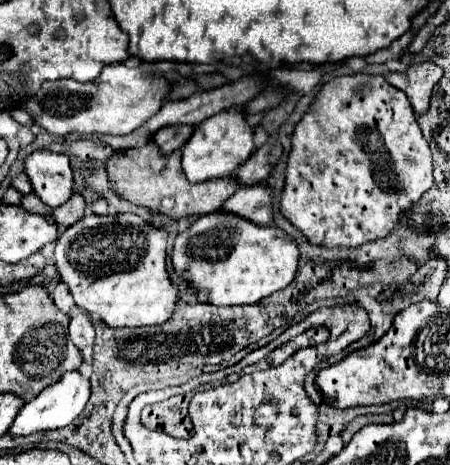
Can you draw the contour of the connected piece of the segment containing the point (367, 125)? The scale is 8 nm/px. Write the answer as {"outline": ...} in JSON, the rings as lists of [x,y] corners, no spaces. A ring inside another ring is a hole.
{"outline":[[[339,76],[339,78],[333,78],[329,80],[319,96],[315,98],[311,110],[303,116],[303,120],[297,124],[295,132],[293,132],[293,138],[291,138],[291,154],[287,158],[287,174],[285,174],[285,186],[283,186],[283,192],[281,192],[281,214],[297,228],[305,234],[305,238],[311,242],[311,244],[317,244],[317,246],[325,246],[325,248],[359,248],[361,244],[365,242],[371,242],[371,240],[379,240],[379,238],[387,238],[391,234],[391,230],[399,224],[399,218],[401,214],[409,212],[415,202],[421,198],[423,192],[427,192],[431,186],[433,186],[433,168],[431,168],[431,148],[427,144],[427,140],[423,138],[421,134],[421,128],[415,120],[415,112],[411,110],[411,104],[407,102],[407,96],[401,92],[401,90],[395,90],[395,86],[391,86],[383,76]]]}

